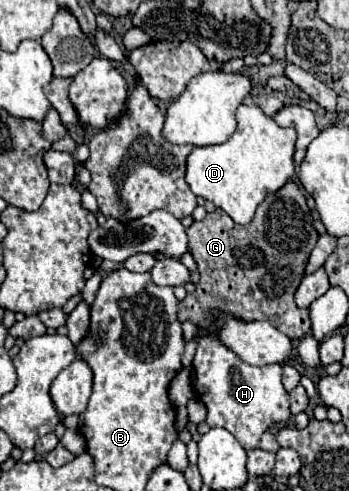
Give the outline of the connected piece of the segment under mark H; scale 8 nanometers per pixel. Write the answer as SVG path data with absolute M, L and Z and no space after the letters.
M211 335L197 337L197 353L193 359L195 391L207 407L205 423L209 427L227 429L245 451L259 445L261 435L279 421L287 421L289 395L281 385L281 365L251 367L241 361L227 345Z

